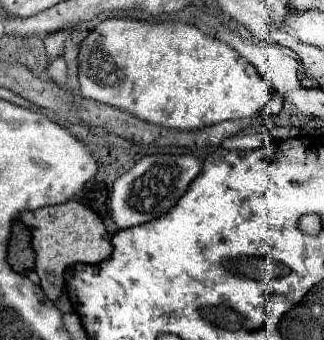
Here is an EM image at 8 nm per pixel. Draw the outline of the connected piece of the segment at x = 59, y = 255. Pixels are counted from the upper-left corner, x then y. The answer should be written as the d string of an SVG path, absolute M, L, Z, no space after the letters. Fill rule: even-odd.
M69 200L65 204L57 204L57 206L39 208L39 210L33 210L33 212L23 212L21 222L33 234L33 250L37 252L35 270L41 276L41 288L51 302L57 302L65 294L63 274L65 274L67 268L71 268L79 262L99 264L99 262L107 260L113 252L111 236L105 230L105 224L101 222L101 218L93 210L89 210L87 206L83 206L75 200ZM45 272L53 274L53 278L55 278L53 284L45 280Z

